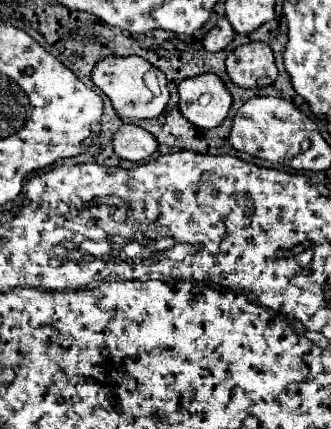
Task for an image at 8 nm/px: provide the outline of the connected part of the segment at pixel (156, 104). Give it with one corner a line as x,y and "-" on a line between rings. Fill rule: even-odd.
106,57
100,61
94,71
92,71
92,81
98,89
102,89
108,99
112,101
114,111
118,117
128,117
128,119
152,119
158,117
166,103
168,103
168,89
166,89
166,79
160,75
160,93
154,95
146,85
144,85
144,73
154,69
146,59
142,57

